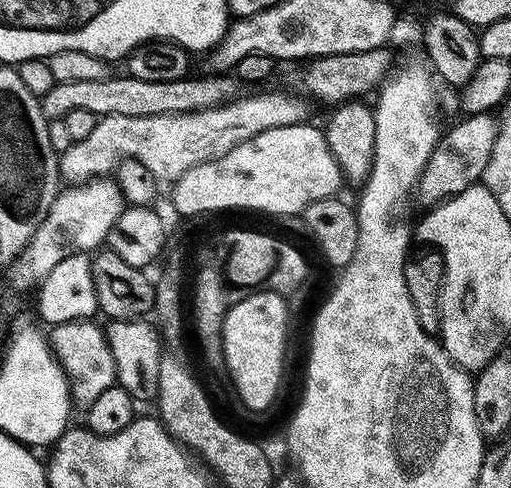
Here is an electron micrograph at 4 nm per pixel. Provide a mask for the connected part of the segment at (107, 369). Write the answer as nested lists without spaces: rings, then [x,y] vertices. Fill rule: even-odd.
[[[83,320],[81,322],[65,322],[59,326],[50,326],[48,330],[48,343],[50,345],[50,353],[54,355],[54,359],[58,361],[58,365],[61,366],[62,371],[66,374],[66,377],[70,384],[70,396],[75,403],[80,404],[79,407],[85,408],[92,404],[92,400],[96,400],[107,388],[112,388],[116,384],[116,360],[112,360],[112,348],[108,344],[106,339],[105,329],[100,325],[97,326],[97,321],[94,320]]]

